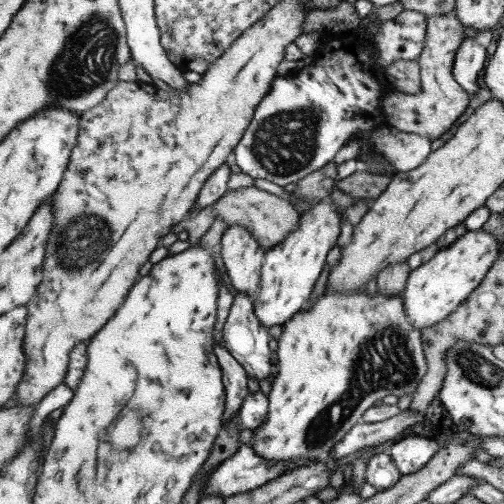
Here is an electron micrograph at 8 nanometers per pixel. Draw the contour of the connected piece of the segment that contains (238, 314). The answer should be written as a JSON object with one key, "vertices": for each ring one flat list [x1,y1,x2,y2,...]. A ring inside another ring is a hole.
{"vertices":[[236,292,233,294,228,315,223,320,221,340,225,350,243,367,246,376,255,380,263,380,270,377,269,367,273,363,271,348,269,347,270,337,265,328,254,315,252,299,245,293]]}

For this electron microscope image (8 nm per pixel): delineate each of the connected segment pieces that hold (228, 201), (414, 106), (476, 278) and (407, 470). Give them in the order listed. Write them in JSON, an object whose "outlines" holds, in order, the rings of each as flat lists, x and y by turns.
{"outlines":[[[245,187,226,189,211,206,214,218,220,218,226,226,242,226,263,249,274,247,291,231,298,227,300,213,288,201,280,196,257,189]],[[454,11,449,15,425,17,425,41,421,55,416,59,420,70,420,92,416,95,398,94,392,90,383,93,380,110,383,111,385,123,403,132,427,134,432,141,439,138,463,114,470,97,451,75,452,63,456,49,462,42,463,30]],[[482,229,468,230,448,247,439,249,427,262,410,270,400,294,410,323,421,331,445,319,483,280,501,249,490,233]],[[407,434,393,441,387,453,399,474,408,476,422,469,438,447,438,441,428,434]]]}

